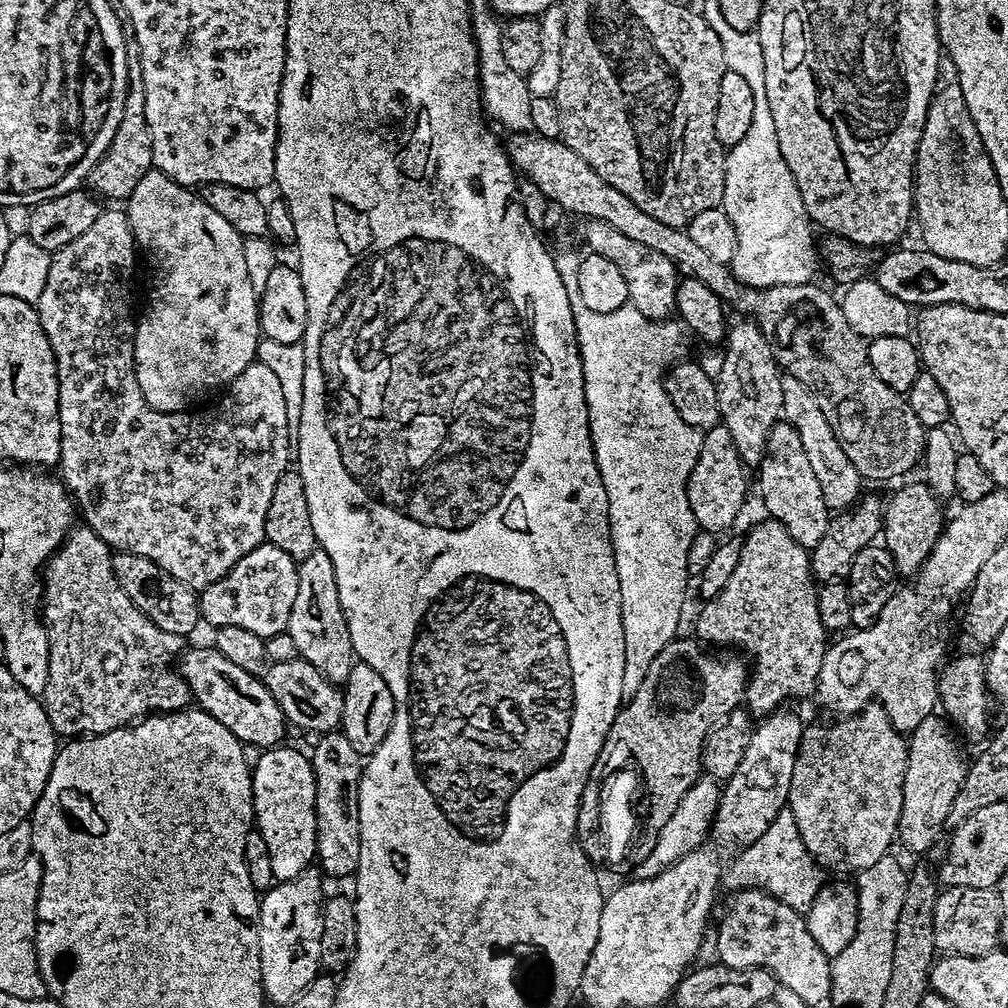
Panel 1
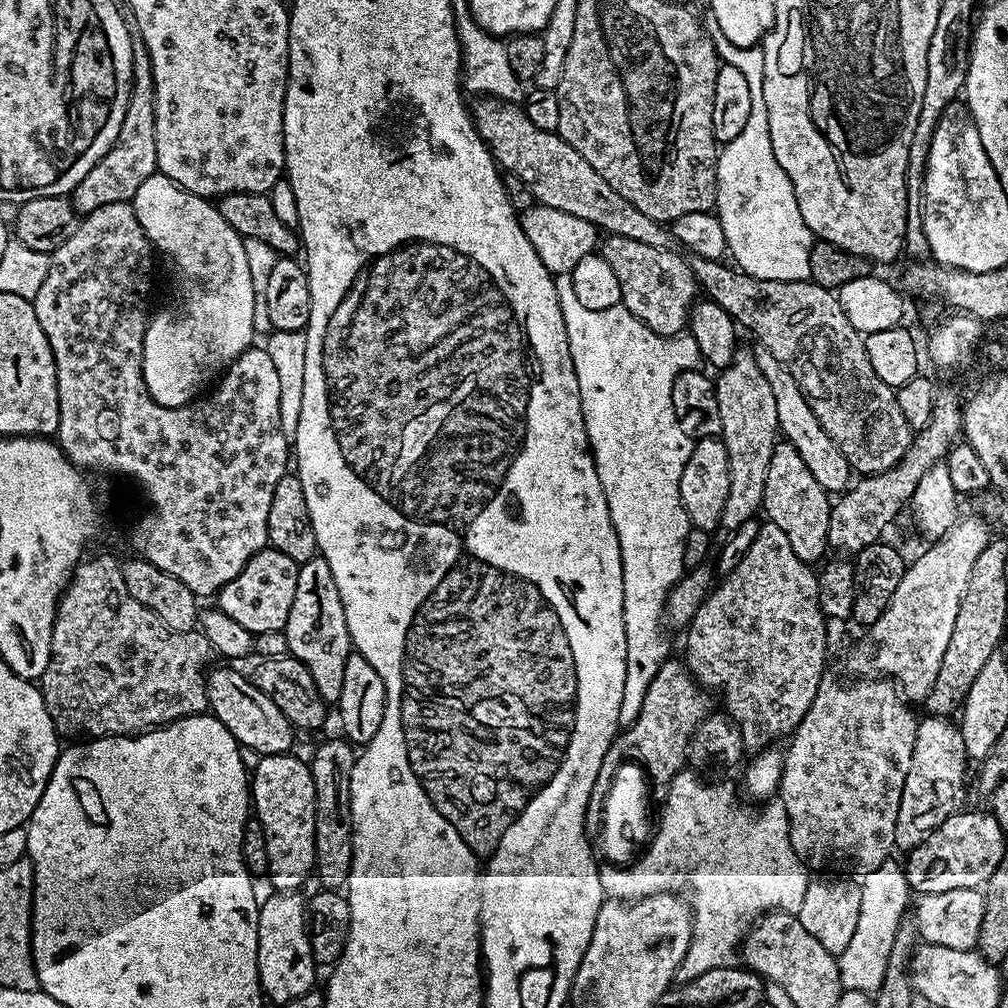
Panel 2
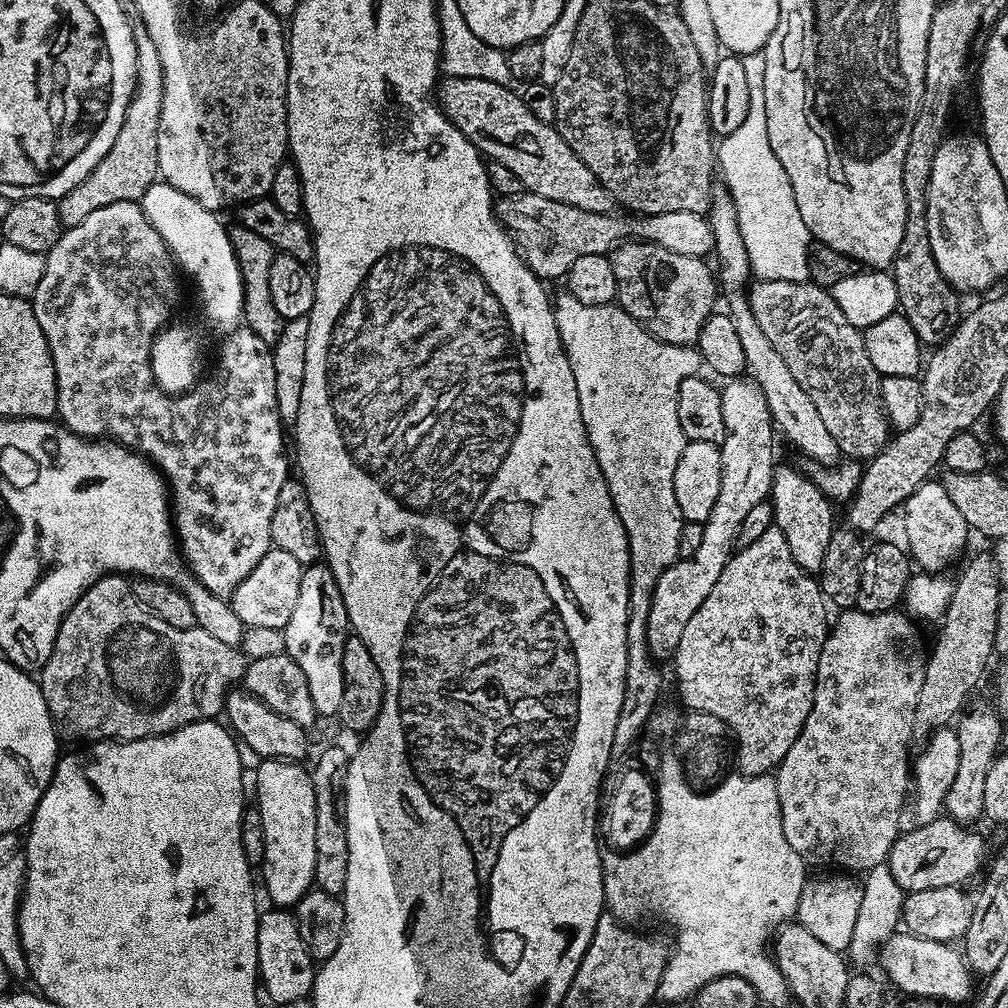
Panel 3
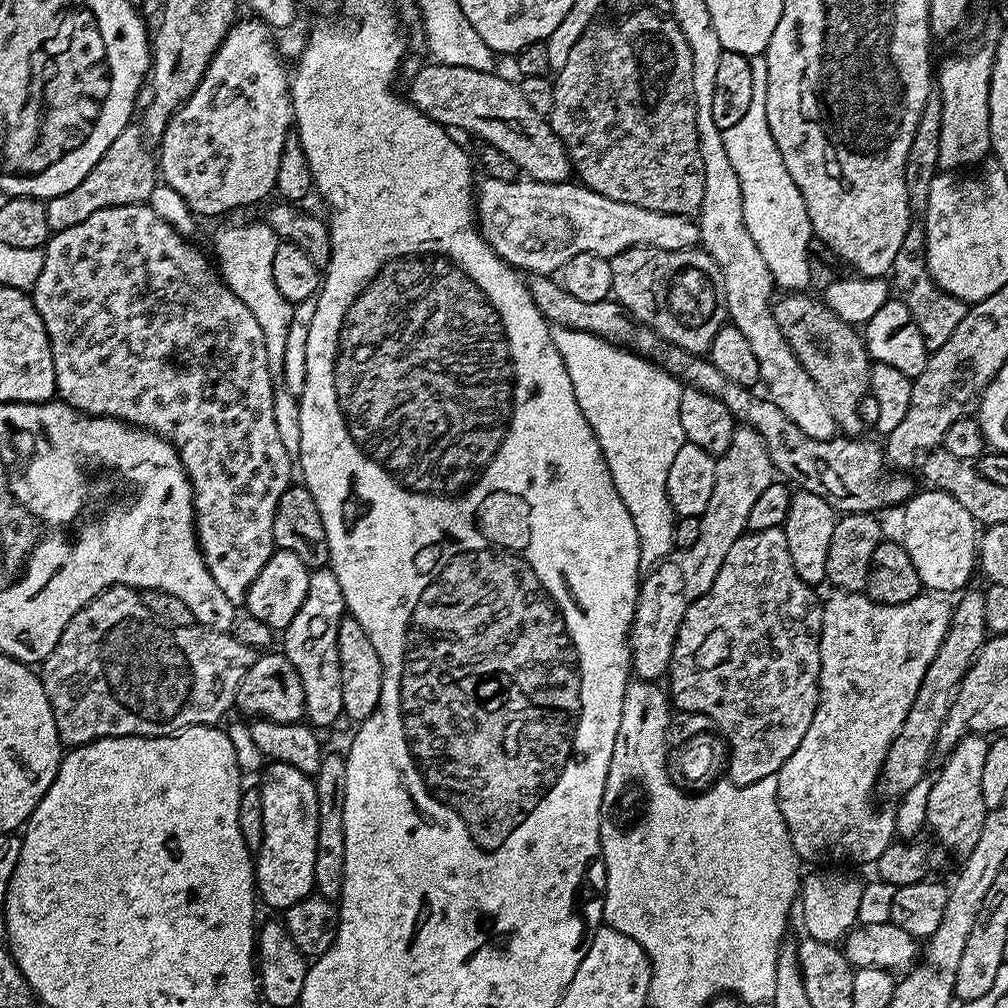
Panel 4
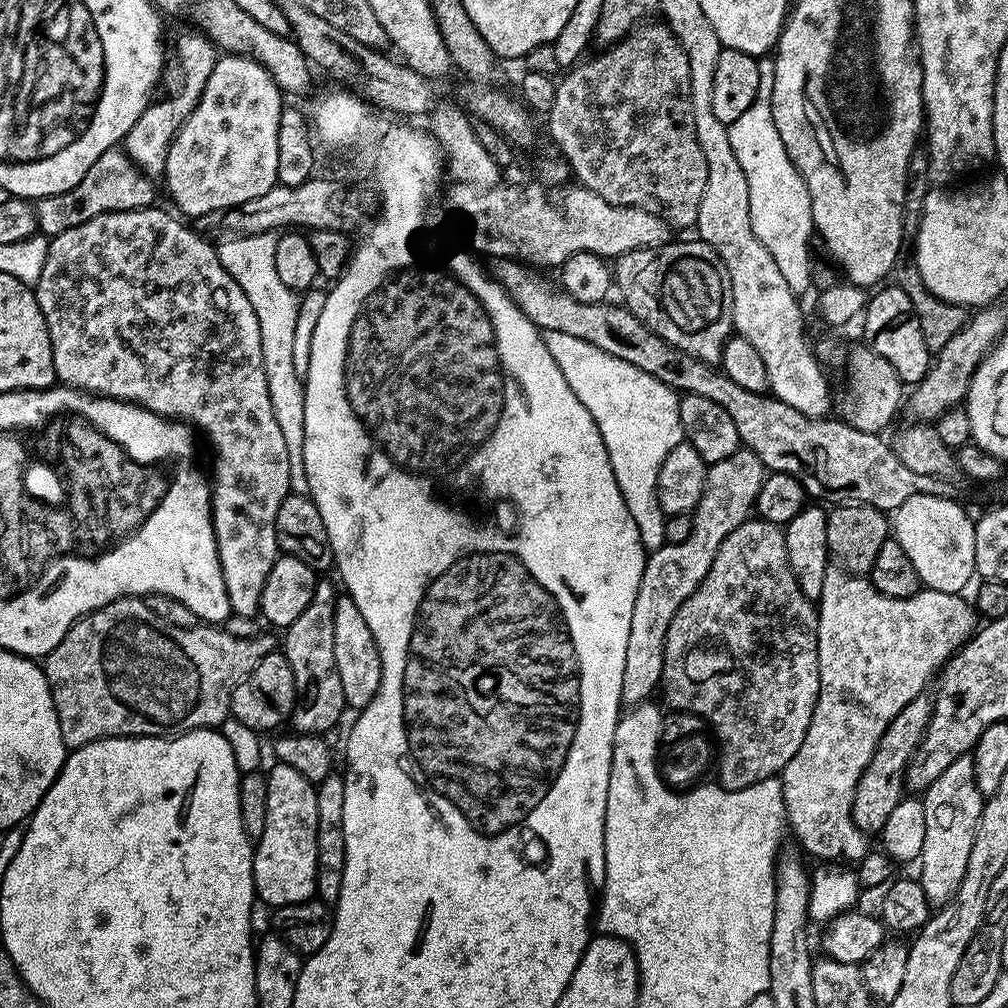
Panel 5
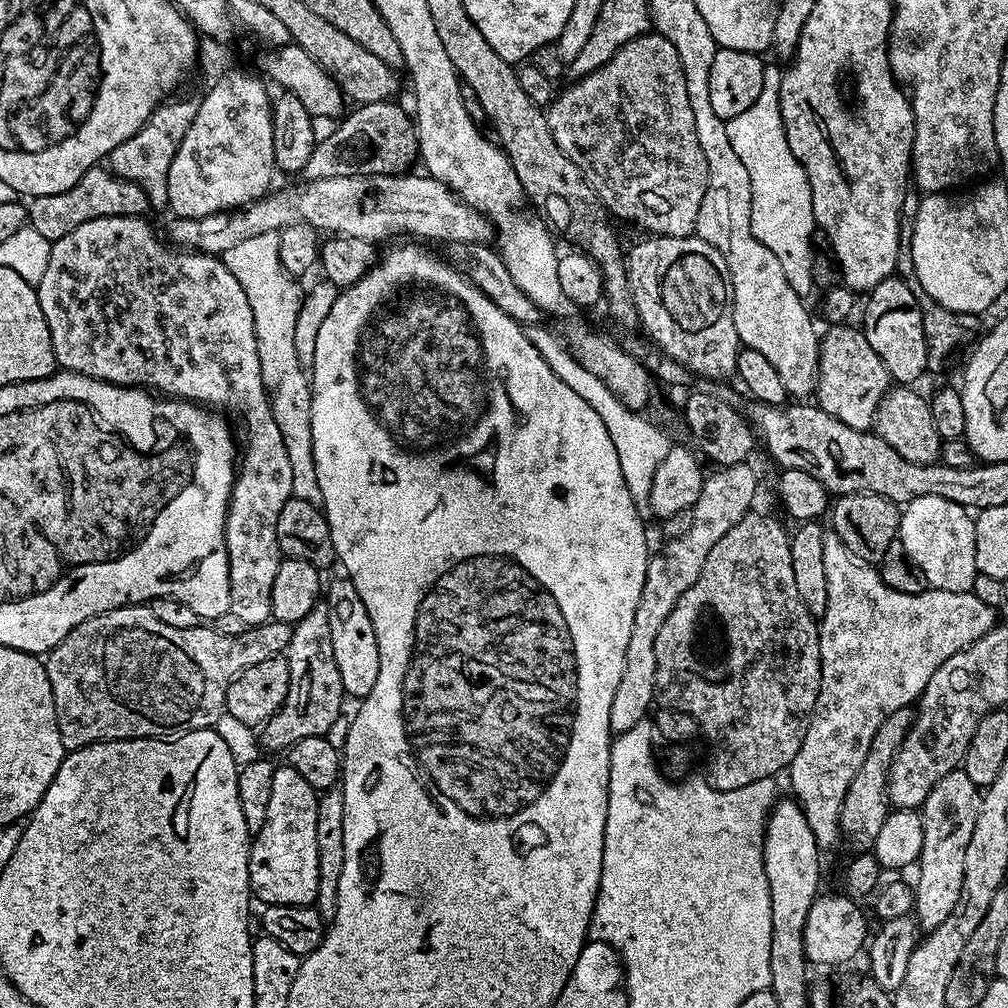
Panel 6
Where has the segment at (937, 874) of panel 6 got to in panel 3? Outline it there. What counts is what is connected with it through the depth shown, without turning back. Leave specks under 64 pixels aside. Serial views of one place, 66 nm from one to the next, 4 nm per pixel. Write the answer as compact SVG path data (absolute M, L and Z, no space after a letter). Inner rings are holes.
M991 707L988 708L976 708L973 712L965 711L954 728L961 749L958 770L955 771L954 782L945 796L943 811L957 824L965 826L975 825L975 820L984 816L982 793L986 787L986 774L1001 751L1000 735L1004 732L1003 726L1000 725L1002 720Z

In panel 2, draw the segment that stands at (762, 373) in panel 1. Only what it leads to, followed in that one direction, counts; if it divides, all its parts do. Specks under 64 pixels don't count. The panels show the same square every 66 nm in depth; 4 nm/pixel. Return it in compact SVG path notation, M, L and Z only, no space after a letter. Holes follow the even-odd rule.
M744 346L737 347L732 365L723 369L715 382L718 410L722 414L720 436L730 458L730 494L722 510L720 528L731 530L761 511L766 490L766 466L770 466L770 454L778 442L780 423L774 390L770 390L766 374L758 370L755 351L747 352Z

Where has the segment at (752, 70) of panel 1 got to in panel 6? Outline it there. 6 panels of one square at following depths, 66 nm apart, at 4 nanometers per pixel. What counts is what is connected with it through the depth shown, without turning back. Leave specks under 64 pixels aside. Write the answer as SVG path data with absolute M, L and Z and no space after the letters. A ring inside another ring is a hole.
M765 67L758 99L747 110L742 110L742 114L727 121L727 125L730 146L734 146L738 158L742 158L746 171L750 173L754 238L758 238L758 242L762 242L762 246L766 246L766 250L778 258L782 271L786 274L786 282L790 282L794 294L808 298L814 292L810 258L812 238L817 227L806 170L798 158L794 158L790 142L786 142L780 109L781 75L781 69Z

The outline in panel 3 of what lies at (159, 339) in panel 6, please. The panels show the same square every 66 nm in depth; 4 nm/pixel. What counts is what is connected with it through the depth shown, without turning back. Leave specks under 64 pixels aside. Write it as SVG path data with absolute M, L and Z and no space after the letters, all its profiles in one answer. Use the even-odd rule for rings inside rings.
M114 202L111 206L102 206L102 210L94 210L94 214L89 214L84 221L78 222L78 226L64 228L61 231L58 242L54 242L54 246L45 255L42 282L38 282L30 303L34 310L34 318L38 318L38 326L42 326L42 334L46 334L46 342L50 346L50 354L54 362L56 411L59 421L75 436L107 438L123 444L124 447L139 452L141 456L148 457L160 469L170 489L170 500L174 505L174 532L178 537L178 548L191 575L195 576L202 586L206 586L210 594L214 594L217 598L230 598L238 582L242 582L242 578L246 578L246 574L250 574L250 570L254 570L254 566L262 562L268 549L273 547L270 522L274 522L274 506L278 502L278 490L282 490L284 483L290 479L288 456L284 453L286 428L280 421L275 390L273 349L266 342L262 342L262 338L258 338L254 330L246 326L233 327L223 337L224 345L216 356L216 365L213 366L209 376L207 373L197 380L196 385L189 392L169 394L160 389L152 376L152 347L157 336L169 327L171 320L168 319L172 316L172 307L180 296L180 284L176 281L176 272L178 276L178 265L171 250L158 234L158 230L154 230L154 226L150 224L150 218L146 218L139 203Z

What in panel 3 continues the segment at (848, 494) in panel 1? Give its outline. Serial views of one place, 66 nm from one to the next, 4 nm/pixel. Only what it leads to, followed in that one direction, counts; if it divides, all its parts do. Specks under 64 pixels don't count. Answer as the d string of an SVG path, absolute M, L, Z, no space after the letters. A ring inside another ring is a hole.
M713 187L712 201L706 215L710 222L710 230L714 230L714 260L720 263L718 284L723 295L724 292L728 295L726 312L731 316L734 327L738 330L738 338L742 341L742 351L746 353L747 375L763 390L772 415L772 423L778 429L779 435L781 432L798 451L805 452L809 456L807 458L809 461L819 462L825 466L831 465L841 455L840 448L834 442L834 438L830 438L830 430L826 430L826 425L822 422L822 417L818 414L810 394L802 390L794 374L790 374L790 366L782 362L782 354L774 350L770 338L766 338L766 334L762 332L762 326L754 322L754 314L750 310L746 295L746 289L750 284L748 276L753 275L752 263L746 252L746 242L742 240L742 230L738 228L738 214L734 210L732 195L728 193L727 188Z

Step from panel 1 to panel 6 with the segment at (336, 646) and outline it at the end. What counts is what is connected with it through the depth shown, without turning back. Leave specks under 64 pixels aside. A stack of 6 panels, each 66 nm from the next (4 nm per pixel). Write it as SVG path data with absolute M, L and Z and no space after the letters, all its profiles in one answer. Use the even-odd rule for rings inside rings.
M321 602L310 610L306 618L294 625L286 653L290 666L290 690L286 702L258 732L261 749L287 753L302 738L328 736L340 716L340 707L346 703L338 662L334 662L334 645L330 643L330 618L327 603Z

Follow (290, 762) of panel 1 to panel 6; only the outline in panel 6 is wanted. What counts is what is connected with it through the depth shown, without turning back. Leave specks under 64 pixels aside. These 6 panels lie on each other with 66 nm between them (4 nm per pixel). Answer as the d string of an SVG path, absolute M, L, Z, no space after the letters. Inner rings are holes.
M276 766L274 767L274 782L270 786L270 806L266 806L266 822L262 822L262 830L255 833L254 839L251 841L248 850L248 873L250 874L250 892L253 897L256 896L261 900L261 905L267 906L269 904L311 904L315 905L316 895L318 894L318 837L317 837L317 827L318 827L318 802L320 801L317 789L310 786L310 782L306 782L306 778L302 778L302 774L298 774L298 770L289 768L287 766Z

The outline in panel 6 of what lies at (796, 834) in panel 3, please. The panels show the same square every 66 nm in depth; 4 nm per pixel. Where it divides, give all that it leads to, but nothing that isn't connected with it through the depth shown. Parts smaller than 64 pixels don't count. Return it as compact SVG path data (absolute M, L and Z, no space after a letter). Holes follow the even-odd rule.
M831 530L824 533L824 561L826 562L826 614L819 621L820 689L812 715L808 717L806 738L802 738L802 746L798 750L798 754L794 754L791 764L788 765L786 777L788 776L789 782L792 783L793 793L791 792L791 795L804 812L806 822L810 824L810 831L816 839L816 845L821 850L828 850L836 843L838 845L841 843L842 798L846 798L846 790L850 786L850 782L854 782L854 774L858 774L858 766L862 766L863 760L866 759L866 754L870 750L870 742L874 742L874 734L878 734L878 726L882 726L882 722L886 722L886 718L890 718L890 714L894 714L894 710L902 710L906 705L915 705L919 701L920 695L926 690L926 682L930 682L930 678L934 678L934 670L938 670L938 666L942 666L942 662L946 662L946 658L950 658L961 652L966 646L978 642L978 638L982 638L990 629L997 627L996 615L998 612L997 609L986 606L986 602L982 602L982 598L978 598L972 592L929 590L918 594L902 594L898 590L890 590L890 586L886 586L886 582L882 582L879 571L869 561L859 560L853 552L846 550L846 544L842 542L842 538L838 538L838 534ZM900 695L904 695L904 700L896 700Z

